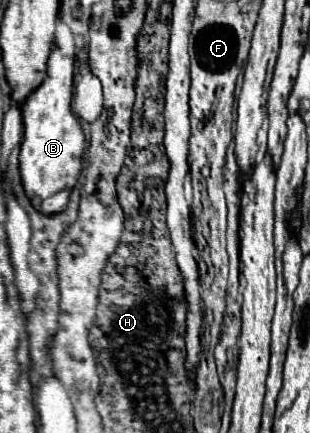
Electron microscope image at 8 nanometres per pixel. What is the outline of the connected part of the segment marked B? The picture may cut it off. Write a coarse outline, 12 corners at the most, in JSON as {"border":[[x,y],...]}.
{"border":[[54,45],[22,105],[22,185],[46,215],[66,207],[86,137],[76,69]]}

